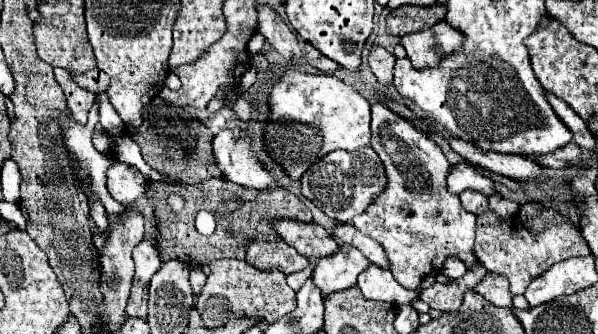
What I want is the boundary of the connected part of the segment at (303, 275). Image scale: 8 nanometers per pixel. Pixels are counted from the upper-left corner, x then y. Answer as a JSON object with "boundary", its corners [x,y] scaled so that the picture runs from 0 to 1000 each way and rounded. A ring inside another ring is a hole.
{"boundary":[[[522,775],[522,781],[518,781],[518,799],[512,799],[512,805],[502,811],[502,817],[488,817],[488,823],[482,823],[482,853],[485,853],[492,871],[498,871],[498,865],[505,859],[505,847],[508,847],[512,835],[522,829],[525,799],[528,799],[528,787],[525,787],[525,775]]]}

